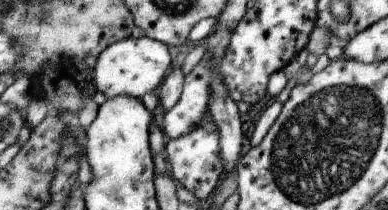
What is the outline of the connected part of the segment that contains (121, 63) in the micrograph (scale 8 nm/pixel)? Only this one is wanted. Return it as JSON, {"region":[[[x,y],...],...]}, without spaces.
{"region":[[[150,37],[127,38],[108,47],[99,56],[94,67],[93,85],[96,91],[103,93],[106,99],[113,99],[122,95],[143,98],[145,94],[154,92],[162,84],[162,78],[168,73],[173,62],[173,49],[163,42]]]}

